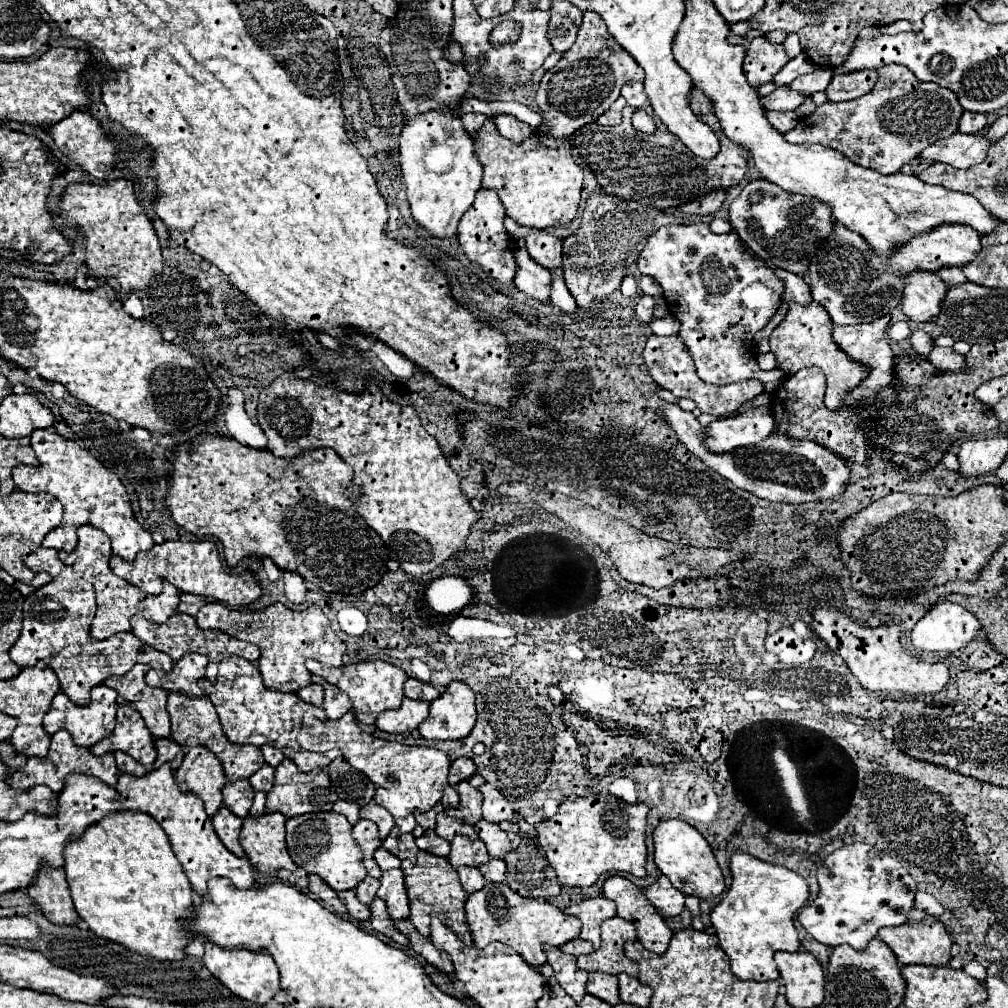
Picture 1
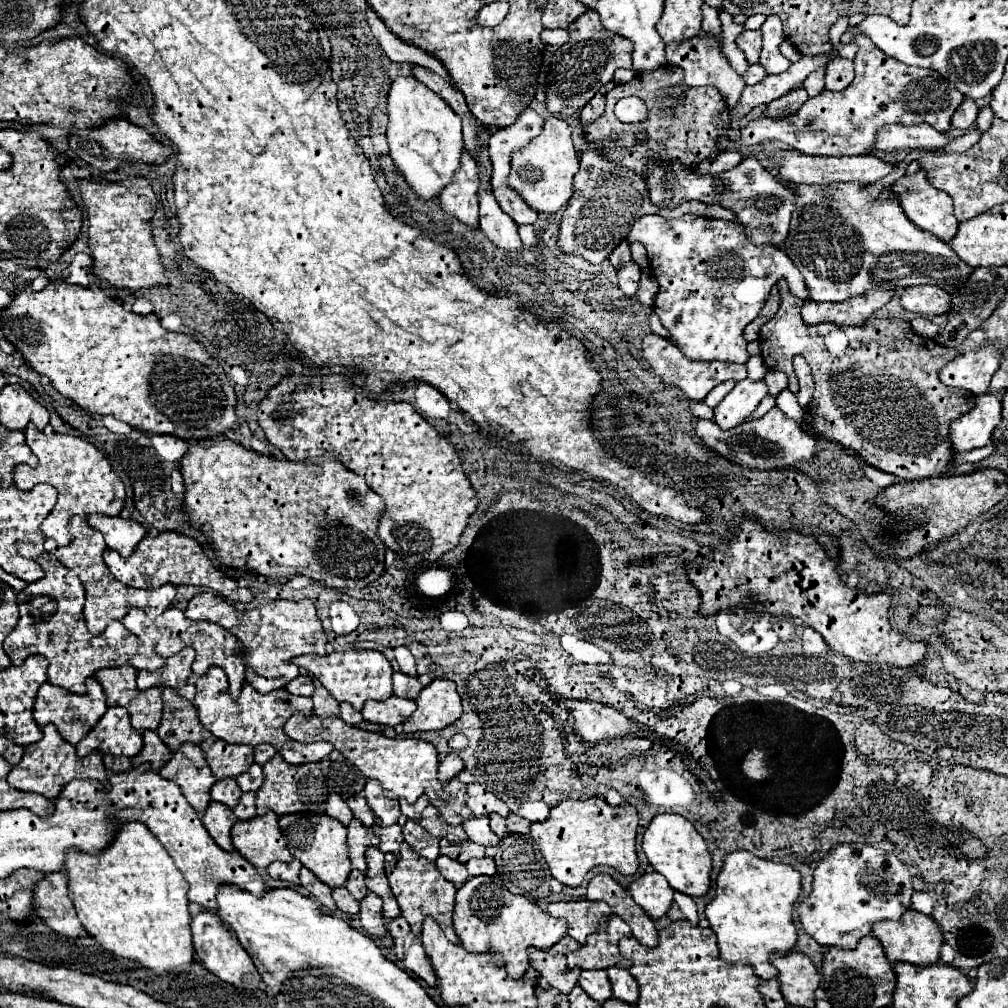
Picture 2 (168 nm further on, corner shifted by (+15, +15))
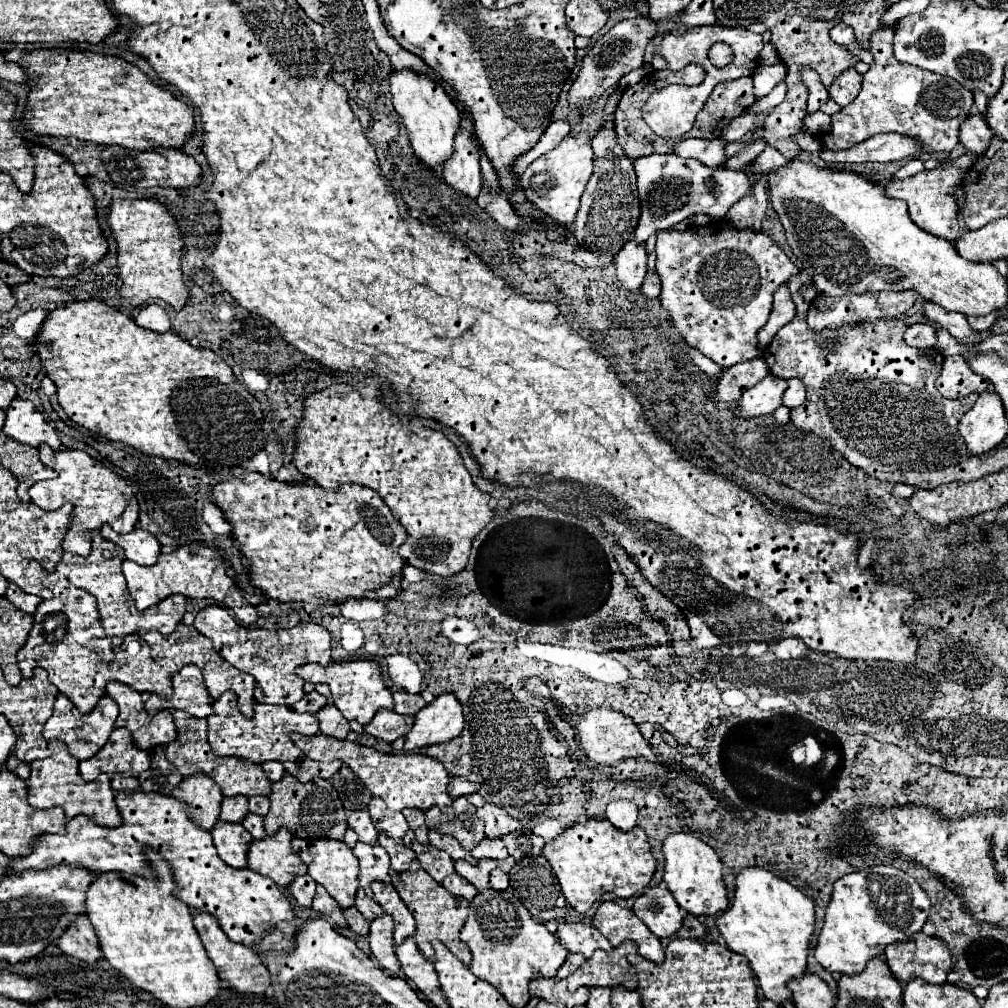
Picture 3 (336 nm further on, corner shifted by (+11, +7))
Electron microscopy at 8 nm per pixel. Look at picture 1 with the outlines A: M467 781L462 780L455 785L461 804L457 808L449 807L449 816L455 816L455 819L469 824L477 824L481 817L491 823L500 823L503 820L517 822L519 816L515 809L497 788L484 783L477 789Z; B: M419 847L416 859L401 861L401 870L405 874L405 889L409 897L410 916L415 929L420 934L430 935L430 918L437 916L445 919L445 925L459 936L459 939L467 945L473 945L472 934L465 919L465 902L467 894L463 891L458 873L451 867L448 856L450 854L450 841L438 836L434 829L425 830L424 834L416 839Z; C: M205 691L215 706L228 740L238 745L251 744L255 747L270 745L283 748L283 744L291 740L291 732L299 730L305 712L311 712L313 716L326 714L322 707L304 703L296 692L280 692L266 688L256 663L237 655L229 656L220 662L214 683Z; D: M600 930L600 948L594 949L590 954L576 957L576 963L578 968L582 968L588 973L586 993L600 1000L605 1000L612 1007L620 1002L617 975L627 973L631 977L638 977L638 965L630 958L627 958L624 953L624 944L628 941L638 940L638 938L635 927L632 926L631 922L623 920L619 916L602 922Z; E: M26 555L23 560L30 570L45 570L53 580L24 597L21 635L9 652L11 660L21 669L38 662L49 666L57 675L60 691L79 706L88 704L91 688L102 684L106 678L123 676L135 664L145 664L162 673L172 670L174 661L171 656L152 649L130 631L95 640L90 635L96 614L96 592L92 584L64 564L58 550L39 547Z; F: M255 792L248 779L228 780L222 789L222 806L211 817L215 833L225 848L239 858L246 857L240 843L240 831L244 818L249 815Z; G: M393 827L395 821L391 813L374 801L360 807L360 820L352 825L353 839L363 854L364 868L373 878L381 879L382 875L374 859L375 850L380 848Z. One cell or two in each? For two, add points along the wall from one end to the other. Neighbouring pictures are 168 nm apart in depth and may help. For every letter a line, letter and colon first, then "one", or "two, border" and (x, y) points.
A: two, border (479, 789), (481, 803), (482, 816)
B: two, border (419, 849), (433, 854), (447, 857)
C: one
D: two, border (588, 973), (592, 970), (597, 970), (616, 975)
E: one
F: two, border (222, 806), (228, 807), (243, 819)
G: two, border (360, 818), (370, 819), (376, 825), (377, 834), (381, 841)

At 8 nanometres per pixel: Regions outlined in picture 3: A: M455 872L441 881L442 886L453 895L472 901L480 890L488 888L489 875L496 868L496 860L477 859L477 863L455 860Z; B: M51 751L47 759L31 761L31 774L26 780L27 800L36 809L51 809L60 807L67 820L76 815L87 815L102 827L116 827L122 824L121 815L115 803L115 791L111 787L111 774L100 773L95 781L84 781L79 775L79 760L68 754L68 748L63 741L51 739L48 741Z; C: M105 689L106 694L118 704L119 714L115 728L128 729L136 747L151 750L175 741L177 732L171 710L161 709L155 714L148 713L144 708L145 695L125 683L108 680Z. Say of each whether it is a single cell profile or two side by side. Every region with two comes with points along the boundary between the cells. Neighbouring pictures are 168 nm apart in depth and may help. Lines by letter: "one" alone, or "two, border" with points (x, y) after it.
A: two, border (455, 872), (459, 873), (478, 891)
B: one
C: one

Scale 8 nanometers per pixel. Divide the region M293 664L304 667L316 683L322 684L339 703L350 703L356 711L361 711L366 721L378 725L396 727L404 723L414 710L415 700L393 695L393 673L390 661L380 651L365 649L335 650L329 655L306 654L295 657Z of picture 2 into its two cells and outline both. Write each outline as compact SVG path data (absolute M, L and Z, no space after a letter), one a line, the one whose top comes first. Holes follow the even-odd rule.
M365 649L335 650L329 655L306 654L295 657L293 664L304 667L316 683L322 684L339 703L350 703L362 711L368 700L384 701L393 694L393 673L390 661L380 651Z
M393 695L384 701L368 700L362 708L362 716L366 721L378 725L396 727L404 723L416 710L415 700L408 700Z

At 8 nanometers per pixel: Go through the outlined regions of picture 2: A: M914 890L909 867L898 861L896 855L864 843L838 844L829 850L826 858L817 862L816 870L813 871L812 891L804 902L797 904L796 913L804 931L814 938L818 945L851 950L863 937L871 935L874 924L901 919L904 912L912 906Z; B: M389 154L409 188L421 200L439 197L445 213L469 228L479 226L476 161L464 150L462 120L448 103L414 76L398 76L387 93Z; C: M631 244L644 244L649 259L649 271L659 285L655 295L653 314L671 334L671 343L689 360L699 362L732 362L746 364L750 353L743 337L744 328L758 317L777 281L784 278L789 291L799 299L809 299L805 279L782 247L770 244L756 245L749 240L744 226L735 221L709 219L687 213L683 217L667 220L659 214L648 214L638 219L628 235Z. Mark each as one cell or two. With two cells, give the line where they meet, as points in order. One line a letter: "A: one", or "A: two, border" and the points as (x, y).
A: one
B: two, border (464, 150), (459, 156), (459, 167), (439, 191), (438, 195)
C: one

